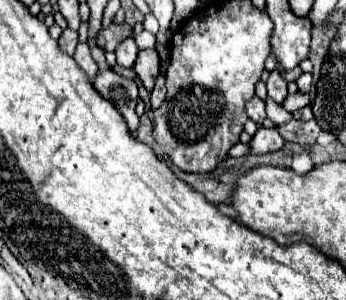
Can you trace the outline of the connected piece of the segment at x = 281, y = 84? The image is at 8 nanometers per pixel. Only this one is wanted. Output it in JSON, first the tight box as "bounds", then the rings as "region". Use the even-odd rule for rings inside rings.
{"bounds":[268,69,286,105],"region":[[[274,69],[272,73],[270,73],[270,79],[268,79],[268,97],[270,99],[274,99],[278,105],[282,105],[282,101],[286,99],[286,81],[284,81],[284,77],[280,75],[280,71],[278,69]]]}

